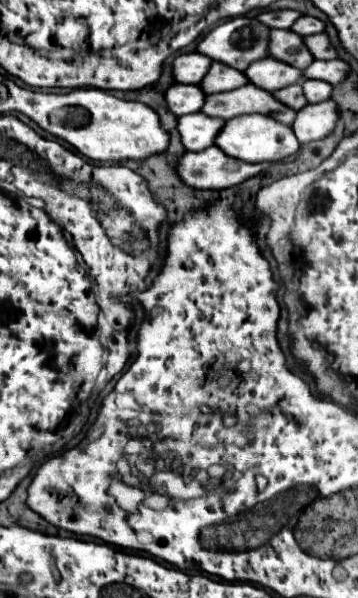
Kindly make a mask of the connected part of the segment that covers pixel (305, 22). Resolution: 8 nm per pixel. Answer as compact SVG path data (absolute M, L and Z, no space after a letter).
M300 17L294 23L294 27L290 27L290 31L306 37L306 35L314 35L318 31L324 31L324 23L320 19L316 19L316 17Z

